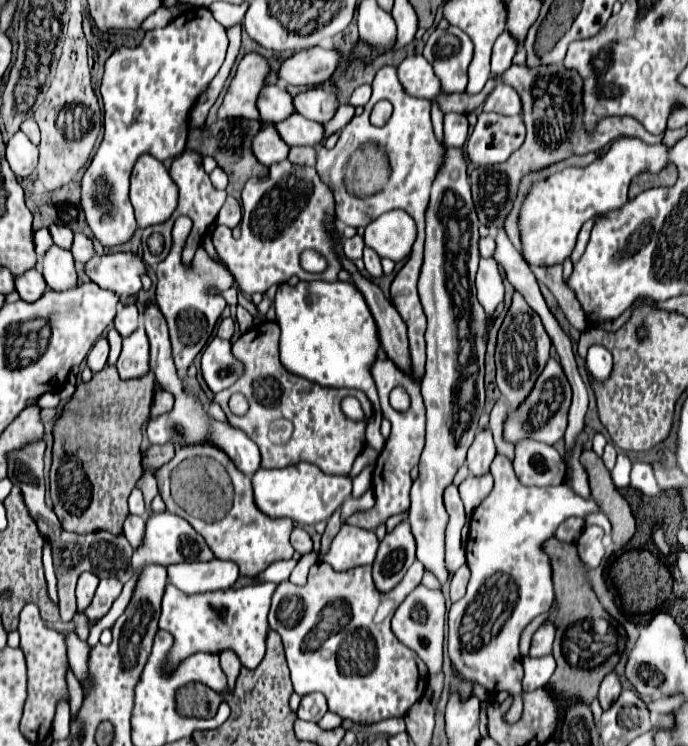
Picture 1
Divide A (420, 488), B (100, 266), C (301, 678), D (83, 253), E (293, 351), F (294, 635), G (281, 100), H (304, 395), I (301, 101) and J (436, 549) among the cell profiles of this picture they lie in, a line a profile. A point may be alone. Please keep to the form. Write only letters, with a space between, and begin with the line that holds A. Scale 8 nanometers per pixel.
A J
B
C F
D
E
G
H
I

